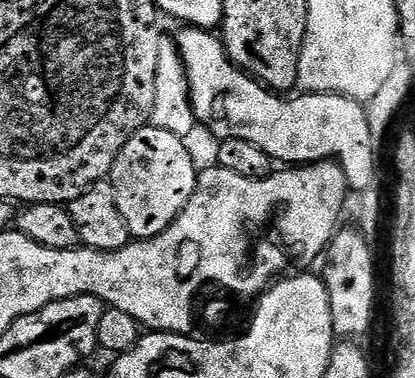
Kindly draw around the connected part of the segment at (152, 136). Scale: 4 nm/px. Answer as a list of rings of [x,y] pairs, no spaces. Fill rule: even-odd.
[[[148,124],[128,138],[123,151],[117,156],[109,181],[117,208],[132,239],[152,238],[165,232],[165,228],[169,228],[169,224],[173,224],[175,217],[183,211],[185,204],[189,204],[195,191],[197,165],[187,151],[187,144],[173,132]]]

